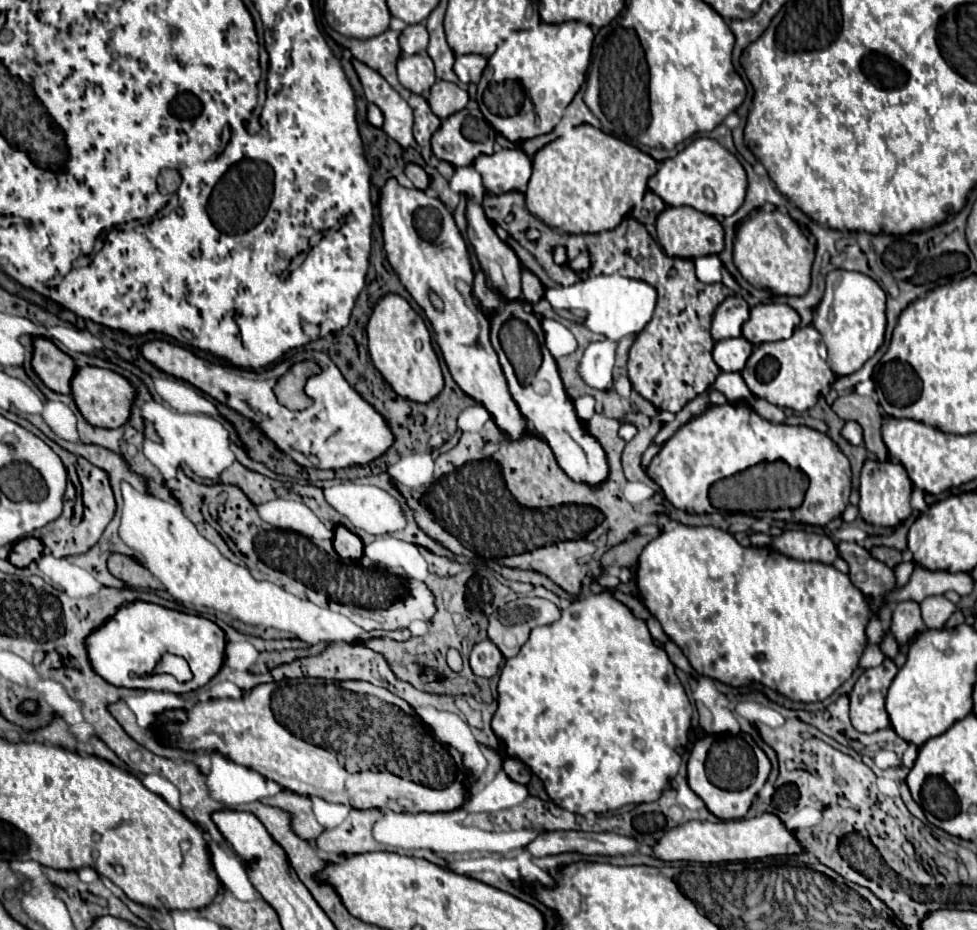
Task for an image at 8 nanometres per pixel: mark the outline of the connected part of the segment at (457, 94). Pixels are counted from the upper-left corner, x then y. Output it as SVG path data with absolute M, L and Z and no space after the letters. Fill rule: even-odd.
M439 80L433 84L433 88L429 90L427 102L431 106L431 110L441 118L447 120L451 114L463 110L463 106L467 106L469 102L469 94L459 88L455 82L445 82Z

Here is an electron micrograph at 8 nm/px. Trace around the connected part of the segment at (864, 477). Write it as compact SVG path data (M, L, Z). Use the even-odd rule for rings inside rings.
M867 458L860 473L858 503L860 517L869 524L879 524L879 526L895 526L903 522L911 514L911 504L909 504L911 490L913 490L913 484L907 472L903 470L903 466L899 466L899 462L895 460L877 462Z

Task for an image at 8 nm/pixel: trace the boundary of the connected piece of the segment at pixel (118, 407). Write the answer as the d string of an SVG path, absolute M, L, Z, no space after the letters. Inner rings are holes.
M85 366L85 368L77 368L73 382L71 382L71 392L75 398L75 404L79 408L79 412L85 416L85 420L93 426L101 426L101 428L119 428L123 426L123 422L127 422L127 418L131 418L131 408L135 402L135 386L121 374L113 372L113 370L103 370L103 368L95 368L95 366Z

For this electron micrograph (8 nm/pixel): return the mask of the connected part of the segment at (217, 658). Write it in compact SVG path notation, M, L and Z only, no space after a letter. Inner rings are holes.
M133 602L121 606L117 614L99 630L87 638L87 652L95 672L113 686L125 688L145 688L145 690L163 690L173 694L187 694L205 686L223 666L225 658L225 632L211 620L175 612L149 602ZM163 654L179 654L187 660L193 680L179 684L175 678L165 674L155 674L155 666Z

